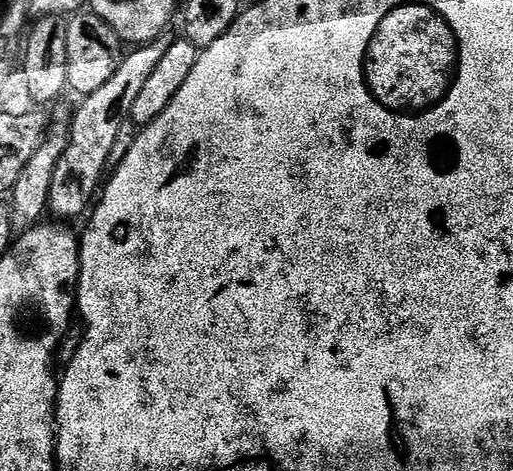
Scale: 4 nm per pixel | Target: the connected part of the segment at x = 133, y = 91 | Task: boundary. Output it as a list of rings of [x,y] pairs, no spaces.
[[[159,33],[152,43],[147,43],[144,47],[137,48],[136,51],[128,50],[123,56],[121,65],[117,65],[117,73],[113,73],[113,77],[109,77],[109,81],[105,81],[105,85],[101,85],[97,93],[86,96],[80,102],[83,104],[79,108],[78,106],[74,108],[68,144],[65,153],[57,162],[56,172],[53,173],[49,211],[51,215],[56,215],[54,217],[56,220],[69,221],[67,219],[75,219],[78,215],[88,214],[104,182],[105,172],[109,167],[109,153],[112,152],[123,121],[131,114],[133,101],[137,101],[137,96],[141,94],[141,89],[149,81],[153,69],[157,69],[161,57],[165,57],[169,45],[175,43],[174,34],[163,34],[167,33]]]

